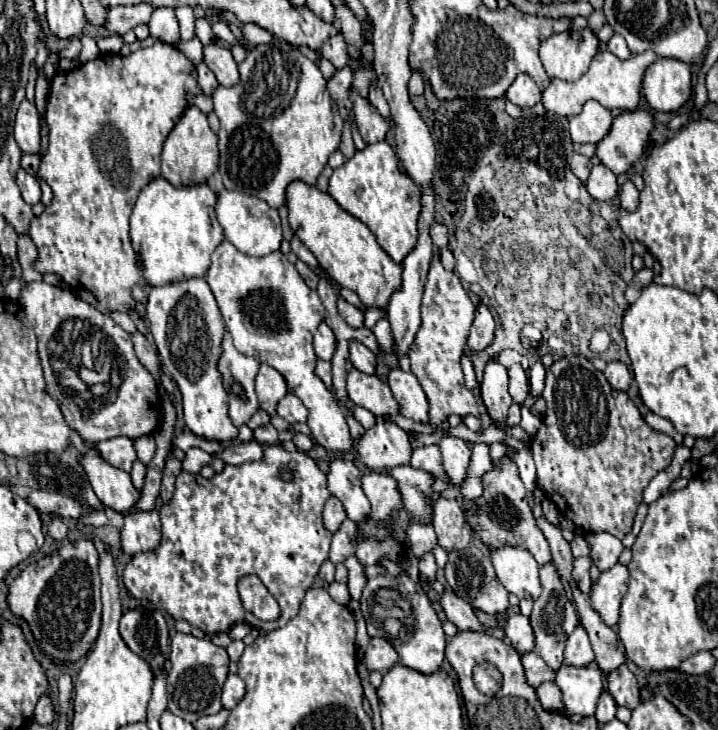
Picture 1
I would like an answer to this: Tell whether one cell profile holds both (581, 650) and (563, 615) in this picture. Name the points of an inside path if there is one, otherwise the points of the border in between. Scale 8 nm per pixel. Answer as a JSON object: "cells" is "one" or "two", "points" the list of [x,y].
{"cells":"two","points":[[563,664],[566,640],[568,639],[568,636],[576,629],[576,626],[579,625]]}

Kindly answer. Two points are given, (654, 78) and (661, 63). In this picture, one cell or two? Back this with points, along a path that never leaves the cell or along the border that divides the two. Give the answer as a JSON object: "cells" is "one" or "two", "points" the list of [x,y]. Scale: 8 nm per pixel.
{"cells":"one","points":[[659,71]]}

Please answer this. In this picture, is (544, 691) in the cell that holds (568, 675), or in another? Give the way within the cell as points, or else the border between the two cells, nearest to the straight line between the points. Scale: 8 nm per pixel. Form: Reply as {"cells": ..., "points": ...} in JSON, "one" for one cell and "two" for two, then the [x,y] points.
{"cells":"two","points":[[553,680],[556,681],[556,684],[558,684],[560,690],[562,691],[562,700],[564,701],[563,713]]}

